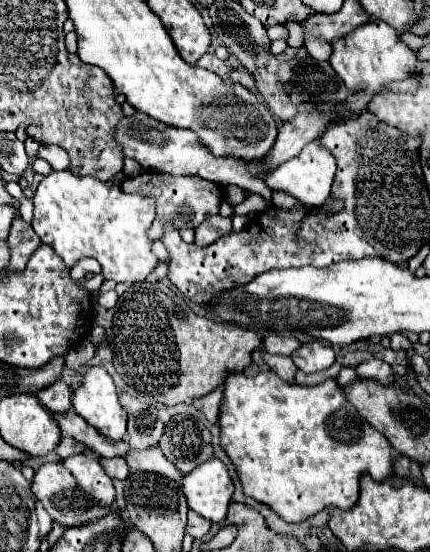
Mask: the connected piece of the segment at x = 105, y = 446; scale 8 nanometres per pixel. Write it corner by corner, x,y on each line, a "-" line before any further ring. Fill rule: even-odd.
68,410
64,414
54,414
58,426
60,426
60,432
62,436
72,436
76,438
78,442
86,444
88,448
96,450
100,456
104,458
114,458
114,456
122,456
126,454
126,450
130,450
128,442
124,440
118,440
118,442
112,442
108,440
106,436
102,436
94,426
86,424
74,410

